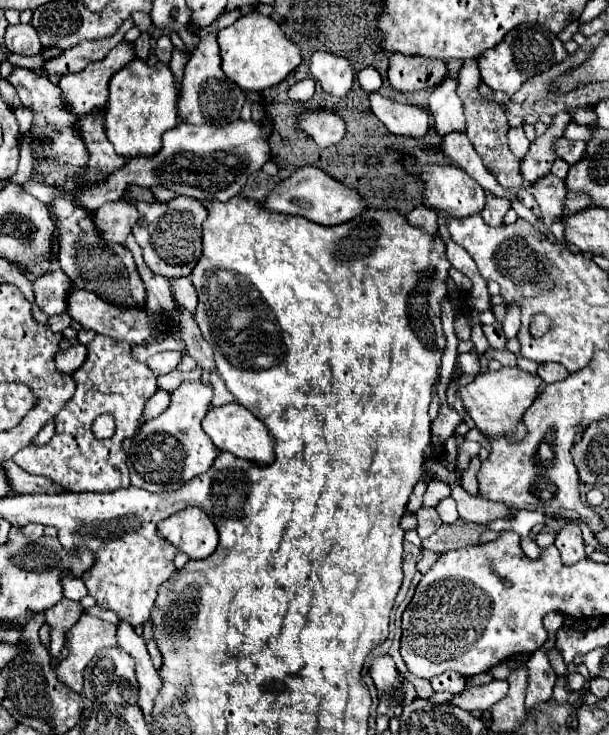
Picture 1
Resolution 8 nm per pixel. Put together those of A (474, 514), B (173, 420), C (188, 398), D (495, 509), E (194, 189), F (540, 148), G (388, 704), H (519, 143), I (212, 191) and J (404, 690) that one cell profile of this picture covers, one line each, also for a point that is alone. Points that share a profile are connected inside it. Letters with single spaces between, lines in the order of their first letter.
A D
B C
E I
F
G J
H

